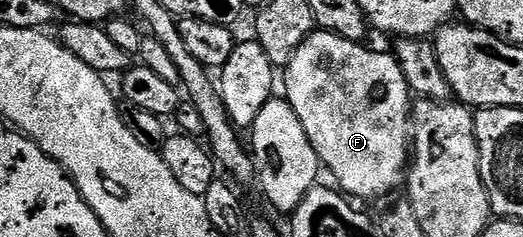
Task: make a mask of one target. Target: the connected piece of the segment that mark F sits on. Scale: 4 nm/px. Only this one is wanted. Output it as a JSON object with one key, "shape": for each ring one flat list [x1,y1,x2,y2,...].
{"shape":[[313,30,306,41,302,41,282,75,283,94,294,113,298,113,298,121,302,121,306,137,310,137,310,145,314,145,327,174,329,171,340,182,339,190,353,200,376,199,399,179,401,182,410,159,410,116,414,106,395,54,383,55,364,46,363,42,343,39,332,31]]}

